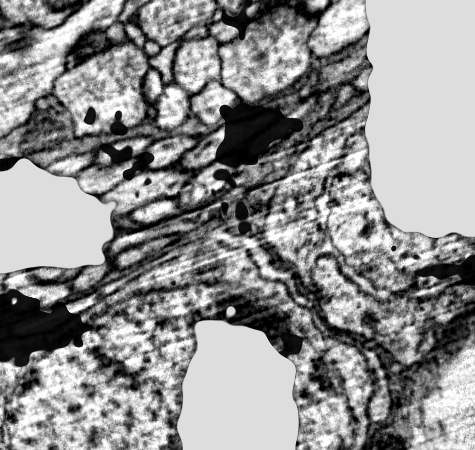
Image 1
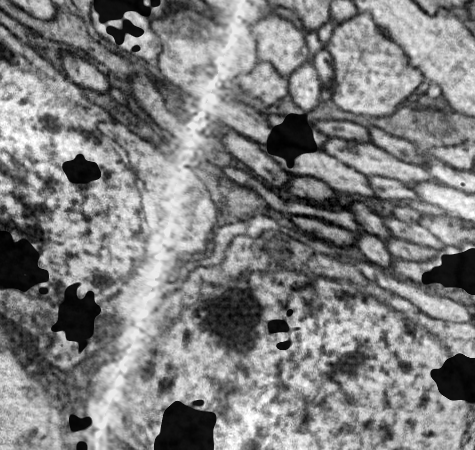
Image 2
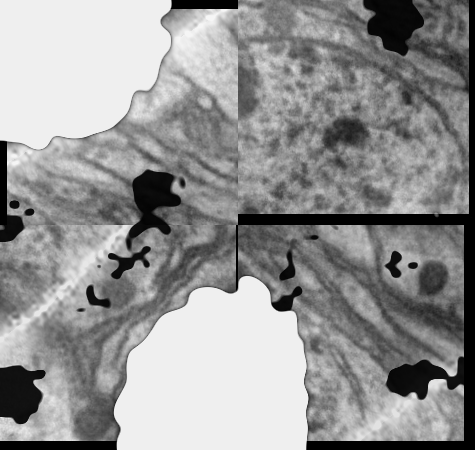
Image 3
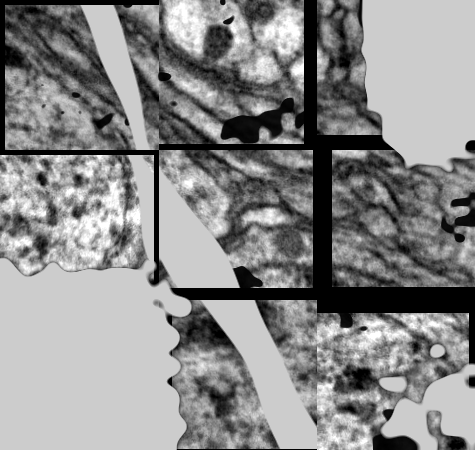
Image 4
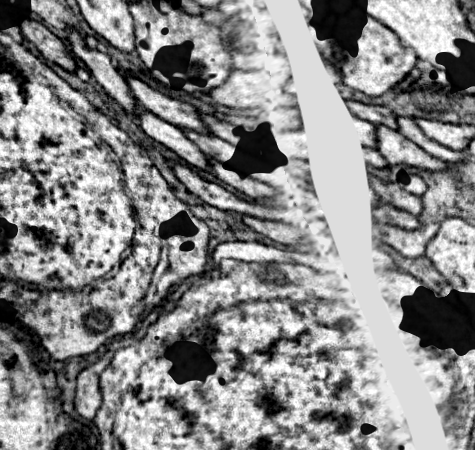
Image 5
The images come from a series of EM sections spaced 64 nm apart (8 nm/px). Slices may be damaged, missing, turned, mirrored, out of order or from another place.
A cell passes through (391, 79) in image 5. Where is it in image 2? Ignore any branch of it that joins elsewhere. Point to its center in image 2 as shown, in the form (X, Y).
(374, 76)

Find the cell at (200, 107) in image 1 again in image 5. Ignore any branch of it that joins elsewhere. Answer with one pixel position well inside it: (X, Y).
(243, 92)

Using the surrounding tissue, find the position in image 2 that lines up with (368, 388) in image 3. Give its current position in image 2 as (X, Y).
(148, 176)

